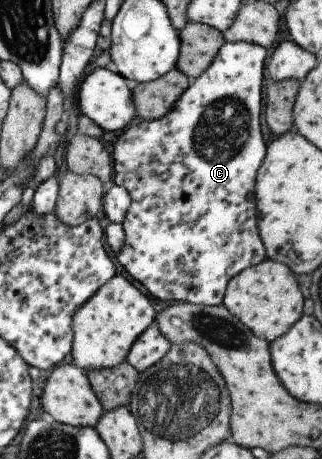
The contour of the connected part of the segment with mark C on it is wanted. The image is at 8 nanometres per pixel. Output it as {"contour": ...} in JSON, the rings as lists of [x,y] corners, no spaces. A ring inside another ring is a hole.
{"contour":[[[244,42],[224,43],[216,52],[211,64],[197,78],[190,80],[189,86],[180,94],[176,103],[169,112],[160,119],[141,121],[134,126],[126,127],[115,138],[115,144],[108,145],[113,155],[115,186],[121,187],[130,198],[130,205],[125,211],[121,228],[124,234],[122,247],[116,253],[116,260],[122,268],[136,280],[138,284],[156,298],[156,300],[176,300],[196,305],[218,305],[222,303],[225,287],[236,274],[247,267],[255,266],[265,259],[265,251],[257,232],[257,211],[255,202],[250,198],[256,172],[265,156],[264,142],[260,132],[260,100],[262,100],[262,72],[264,72],[264,59],[266,49]]]}

